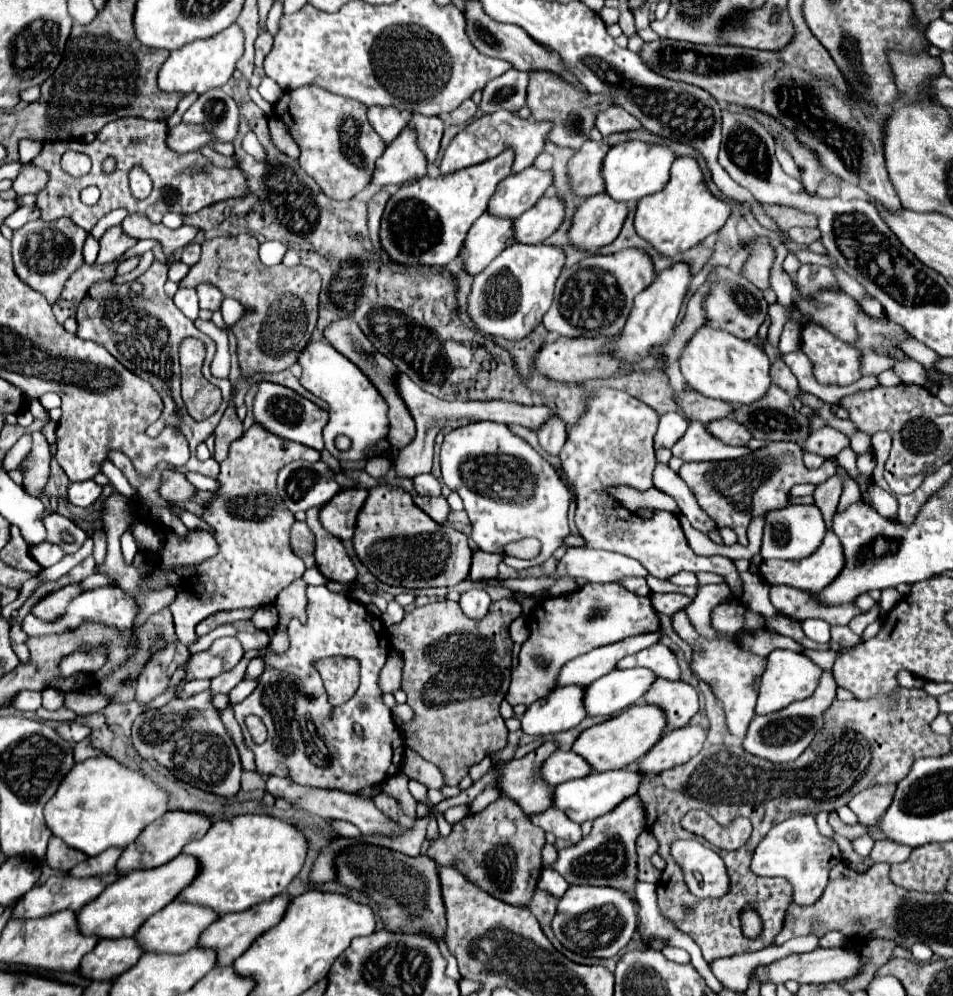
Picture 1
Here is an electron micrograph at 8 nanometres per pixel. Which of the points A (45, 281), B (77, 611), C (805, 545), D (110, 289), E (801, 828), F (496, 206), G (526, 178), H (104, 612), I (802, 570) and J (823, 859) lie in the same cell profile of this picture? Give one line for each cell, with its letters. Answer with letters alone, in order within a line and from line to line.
A
B H
C
D
E J
F G
I

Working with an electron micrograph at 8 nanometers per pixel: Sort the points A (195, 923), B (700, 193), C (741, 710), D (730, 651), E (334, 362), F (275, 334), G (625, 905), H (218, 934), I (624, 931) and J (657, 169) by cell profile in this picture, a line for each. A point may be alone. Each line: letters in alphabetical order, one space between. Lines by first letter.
A
B
C D
E
F
G I
H
J

